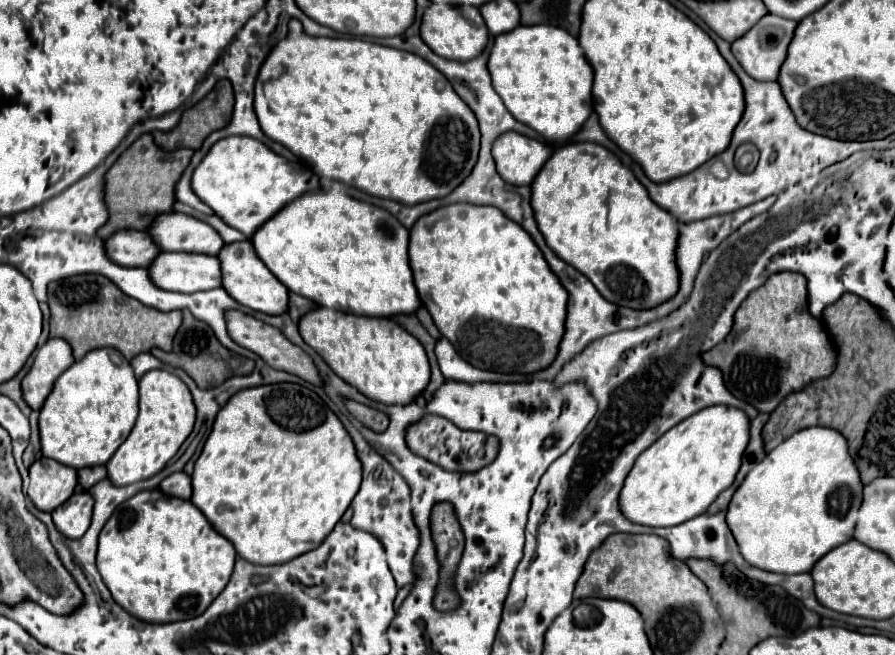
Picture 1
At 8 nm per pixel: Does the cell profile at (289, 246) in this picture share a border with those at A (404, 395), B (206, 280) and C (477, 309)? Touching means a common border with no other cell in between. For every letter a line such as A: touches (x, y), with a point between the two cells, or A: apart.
A: touches (354, 313)
B: apart
C: touches (412, 271)

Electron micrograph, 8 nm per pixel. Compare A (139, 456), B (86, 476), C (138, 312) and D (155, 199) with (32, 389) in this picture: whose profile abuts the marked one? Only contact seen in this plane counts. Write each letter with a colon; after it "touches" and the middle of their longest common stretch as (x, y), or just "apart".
A: apart
B: apart
C: touches (67, 343)
D: apart

